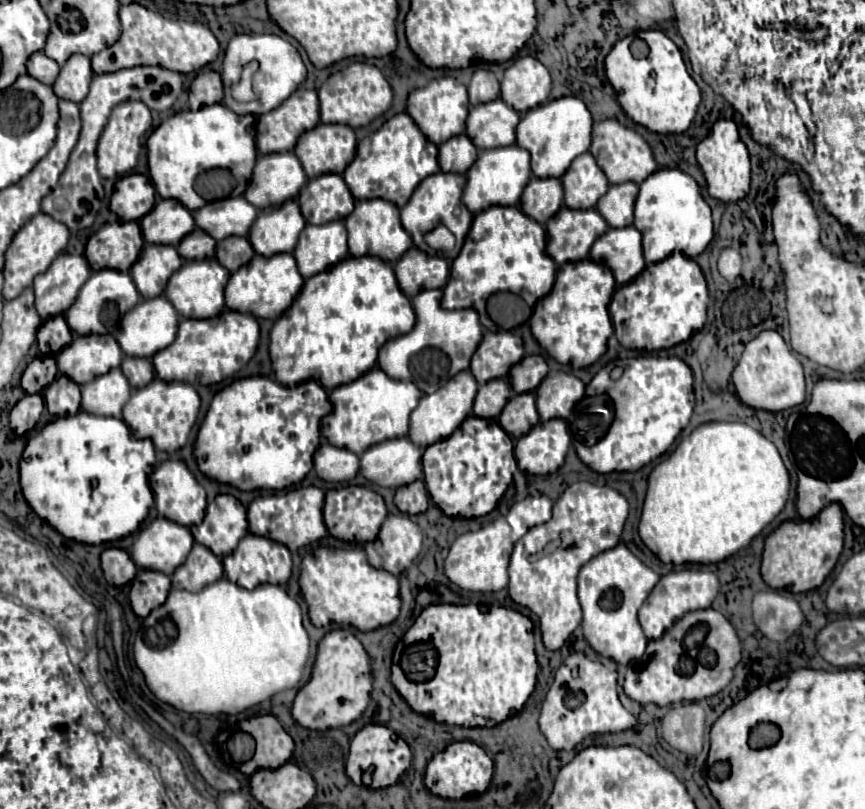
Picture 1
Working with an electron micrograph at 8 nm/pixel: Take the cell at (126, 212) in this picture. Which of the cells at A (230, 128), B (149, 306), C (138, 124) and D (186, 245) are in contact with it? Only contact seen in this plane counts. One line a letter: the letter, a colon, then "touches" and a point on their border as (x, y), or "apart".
A: touches (153, 185)
B: apart
C: touches (124, 175)
D: apart

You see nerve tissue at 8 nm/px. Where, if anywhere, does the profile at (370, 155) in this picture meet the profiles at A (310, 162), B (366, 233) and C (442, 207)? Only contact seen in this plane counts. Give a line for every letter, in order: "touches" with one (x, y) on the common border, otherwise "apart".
A: touches (352, 159)
B: touches (379, 198)
C: touches (417, 186)

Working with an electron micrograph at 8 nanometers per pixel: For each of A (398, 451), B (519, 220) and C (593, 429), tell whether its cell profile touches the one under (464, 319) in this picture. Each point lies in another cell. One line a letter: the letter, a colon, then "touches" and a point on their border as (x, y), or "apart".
A: apart
B: touches (455, 309)
C: apart

